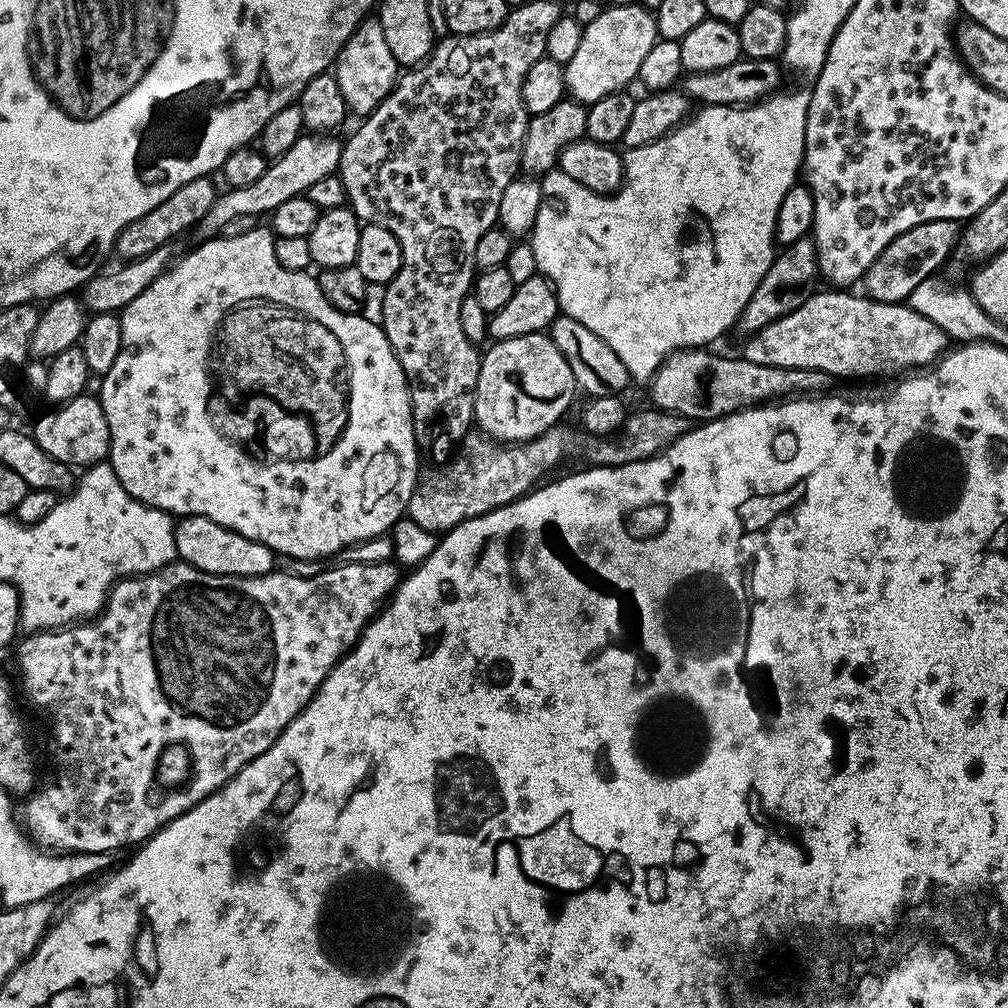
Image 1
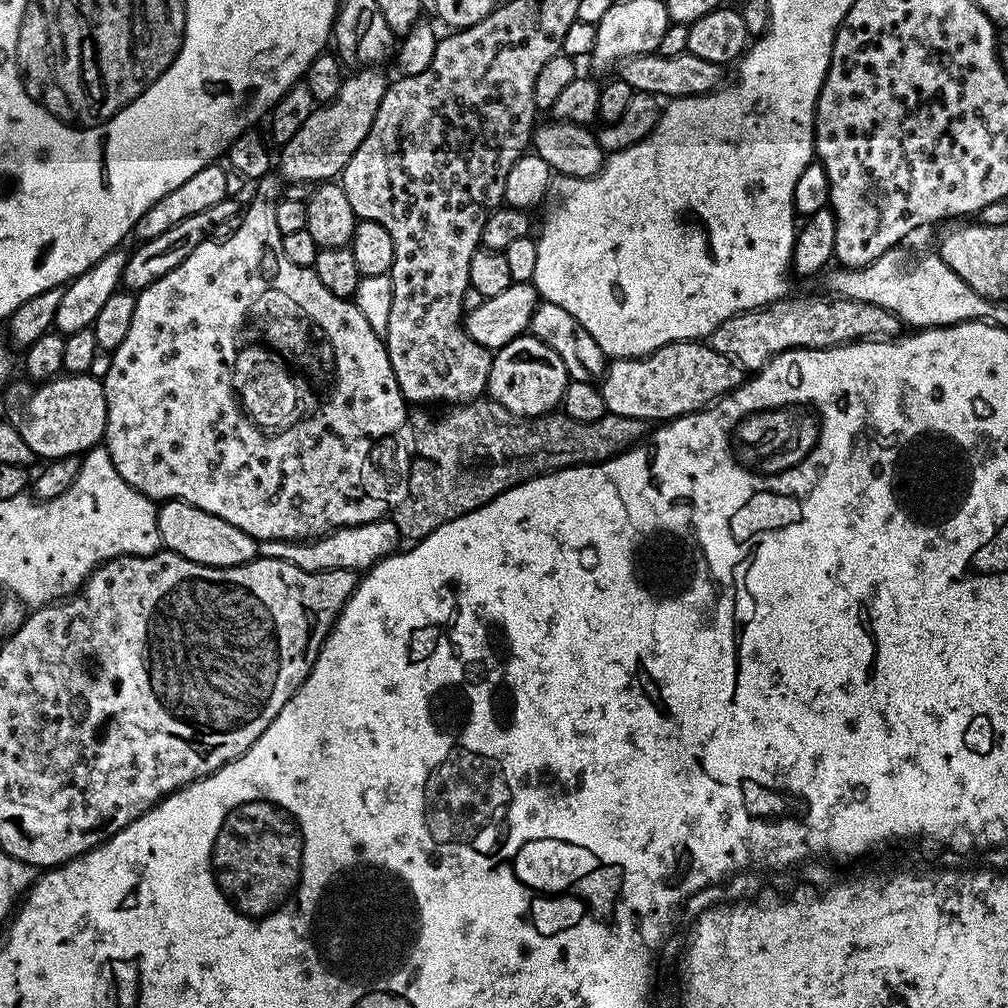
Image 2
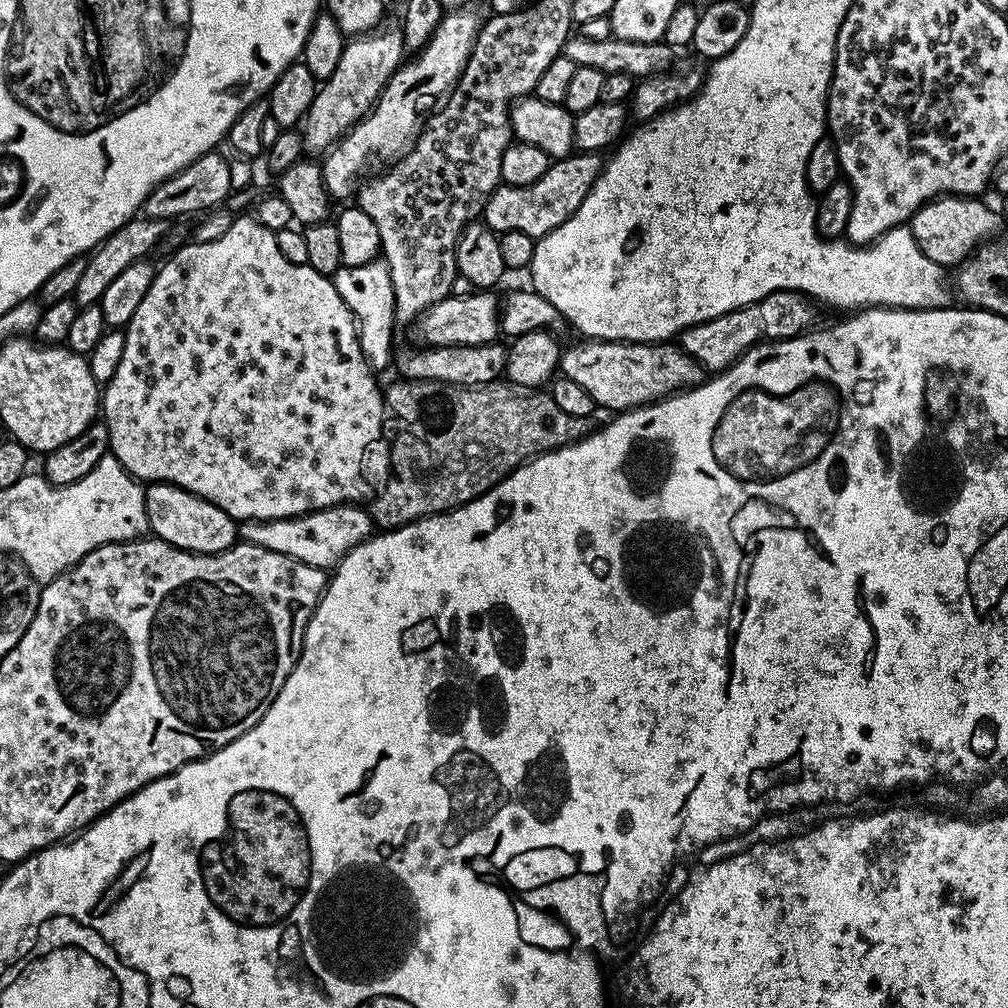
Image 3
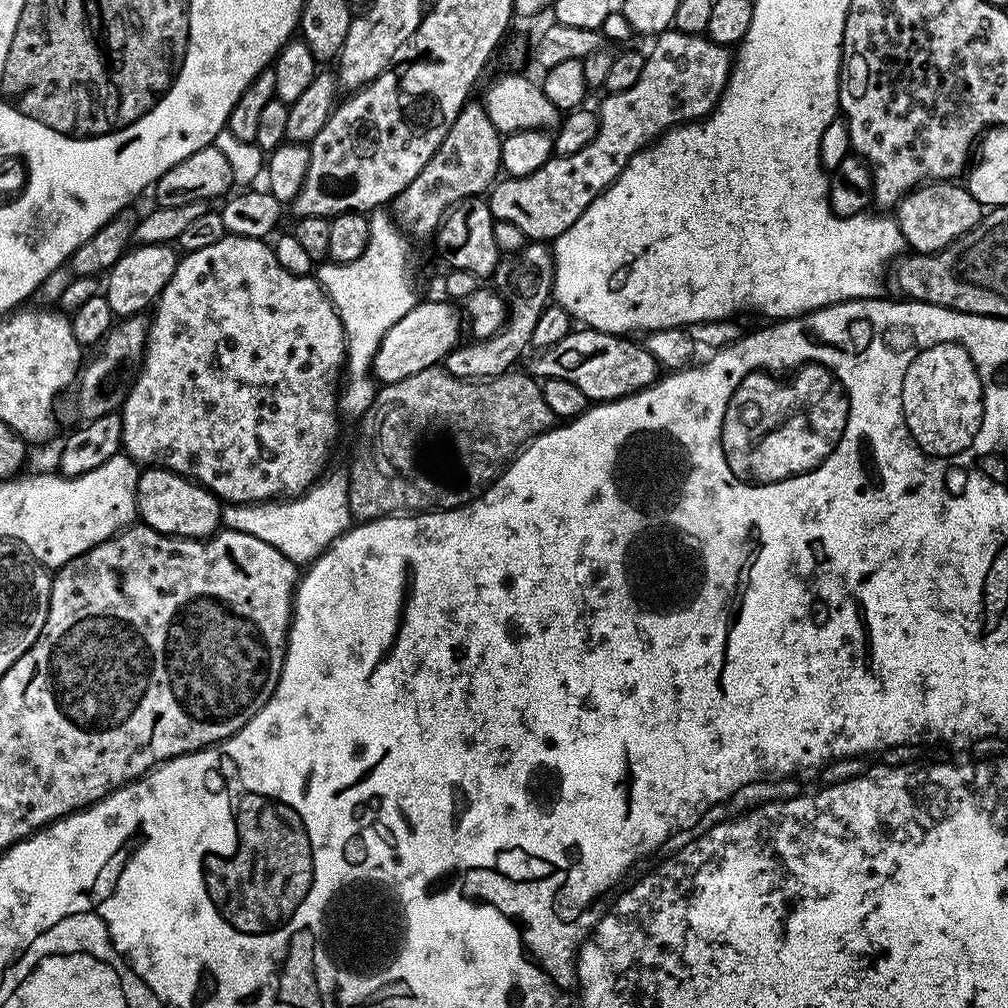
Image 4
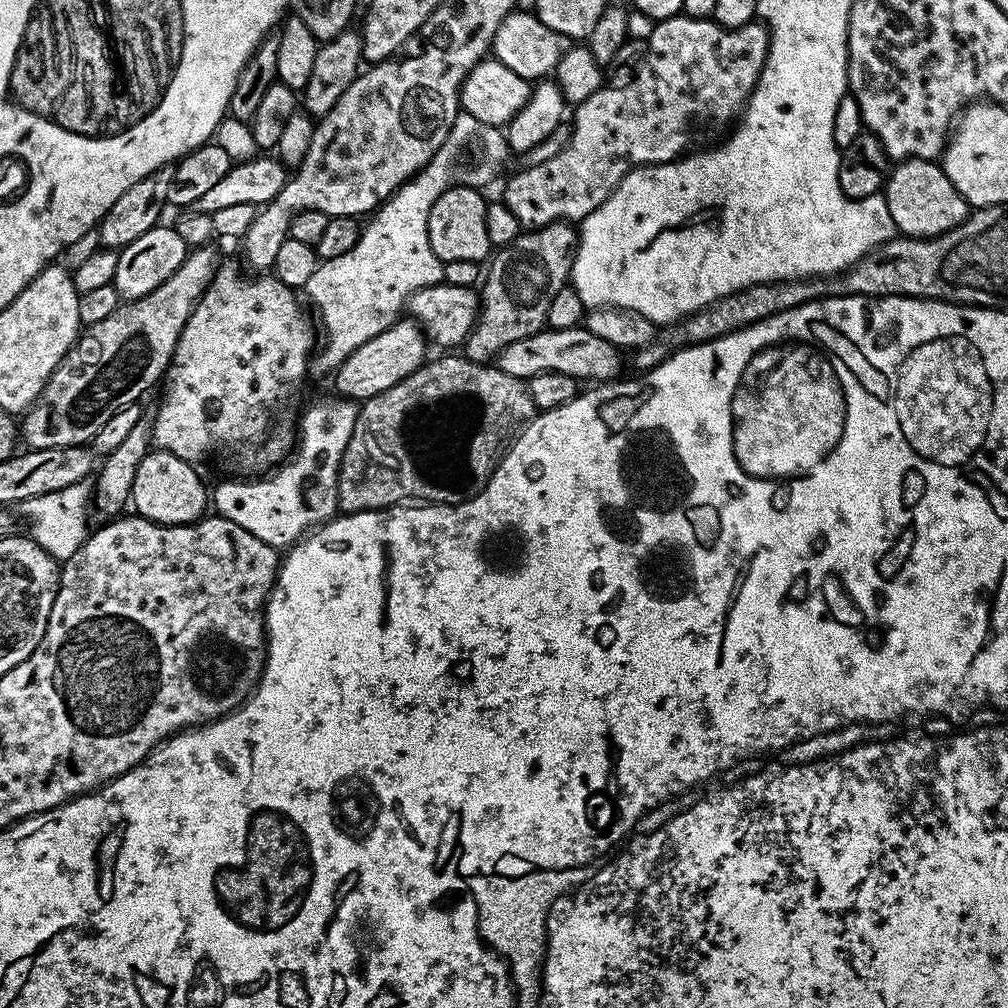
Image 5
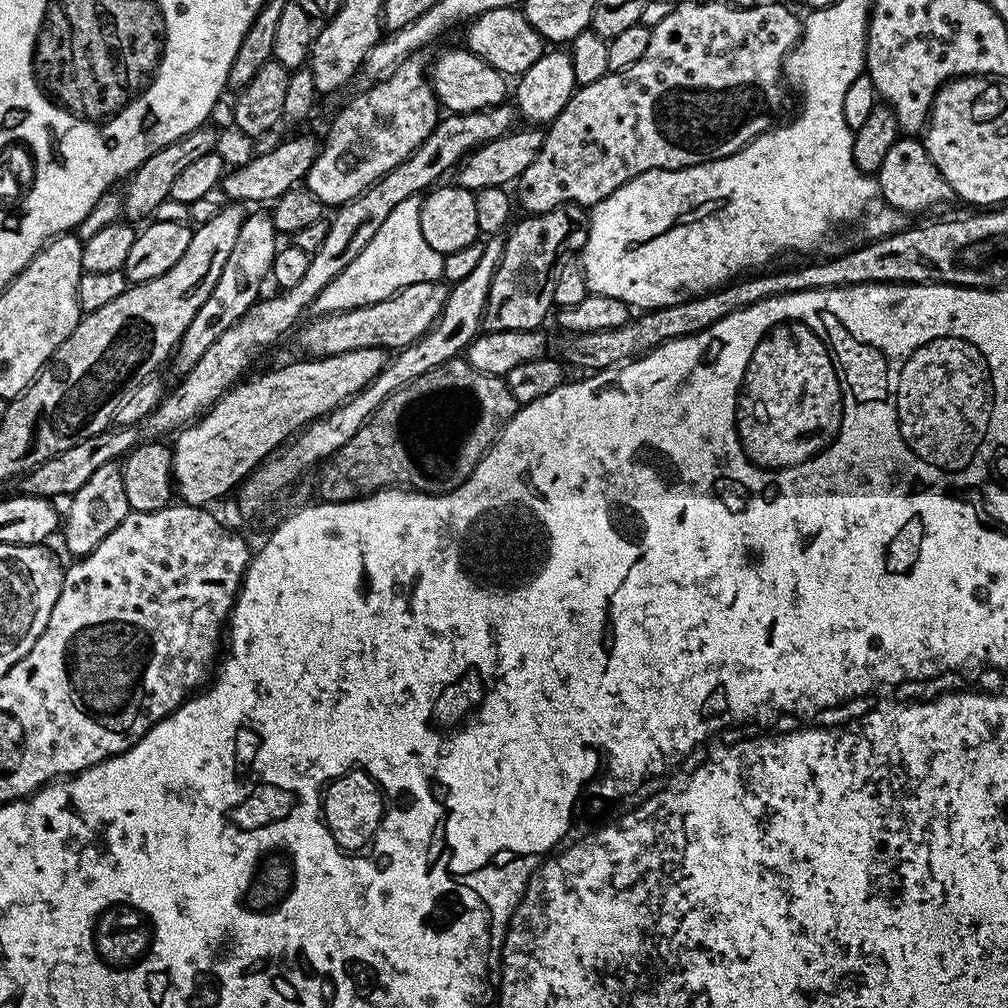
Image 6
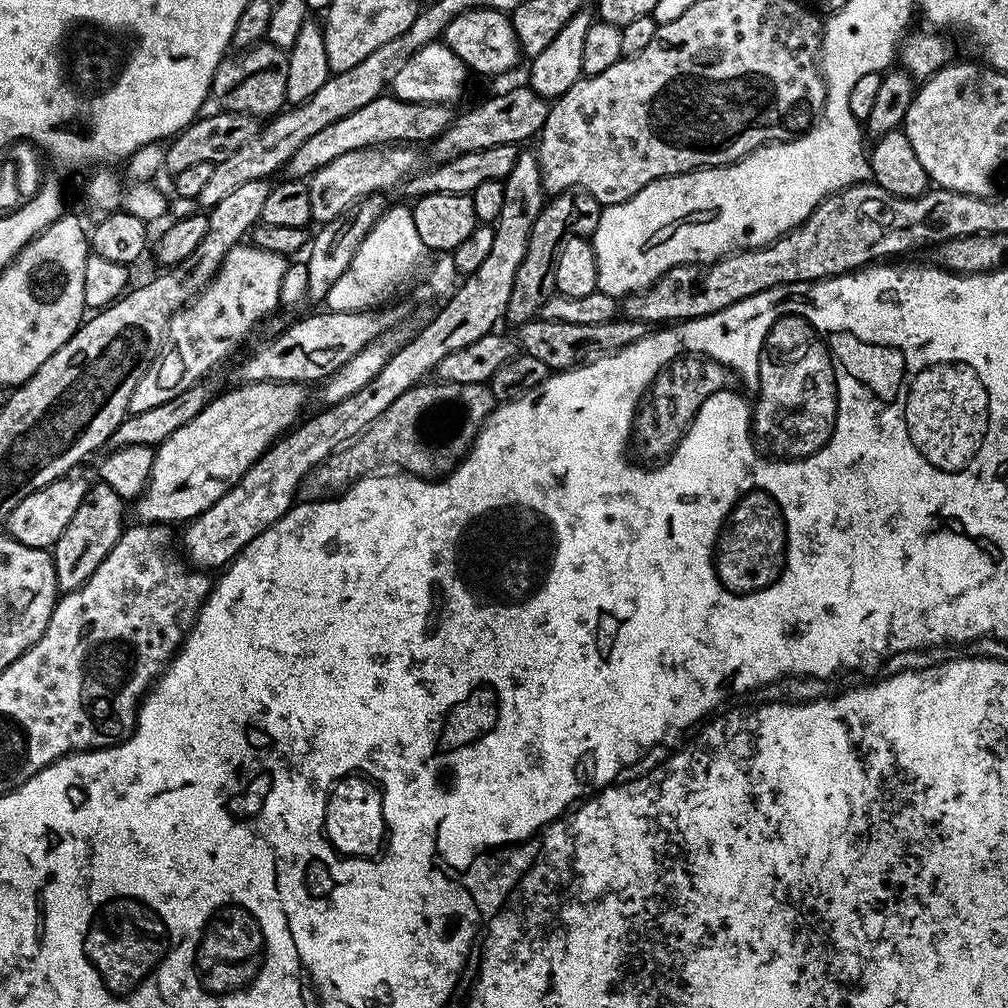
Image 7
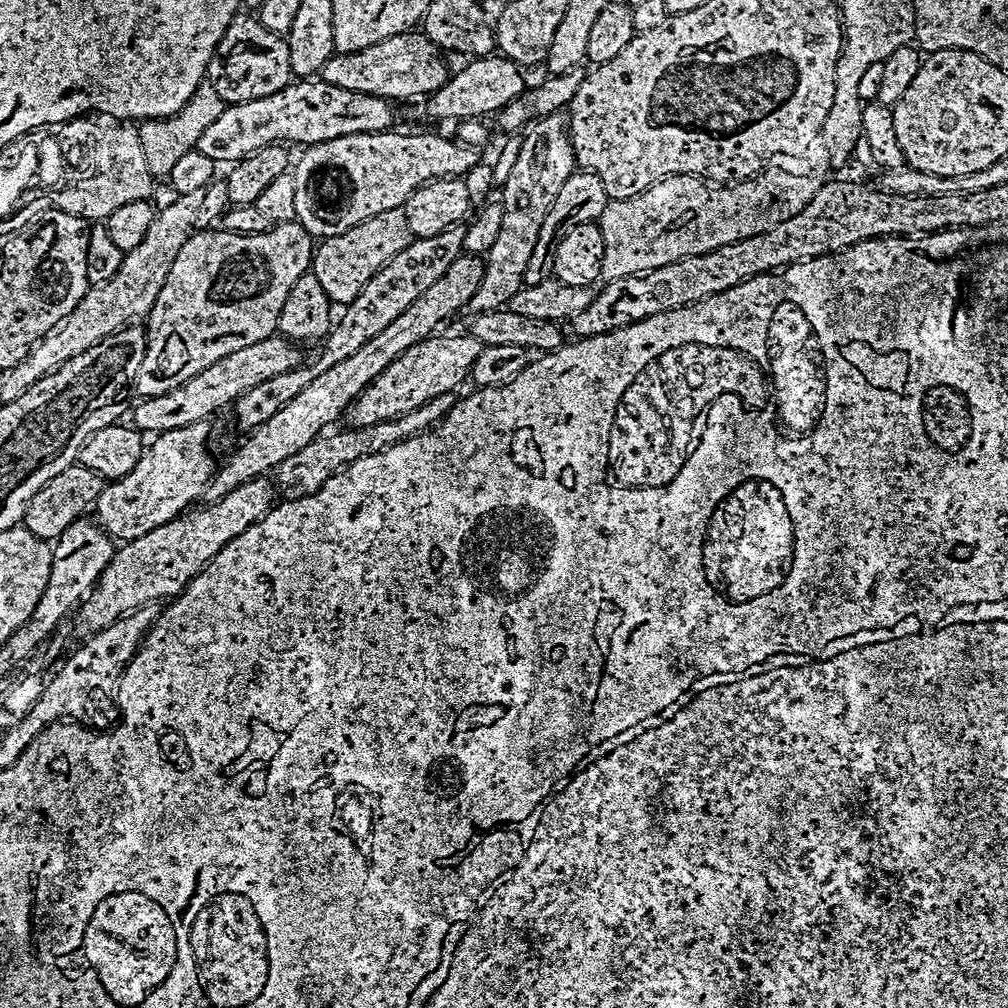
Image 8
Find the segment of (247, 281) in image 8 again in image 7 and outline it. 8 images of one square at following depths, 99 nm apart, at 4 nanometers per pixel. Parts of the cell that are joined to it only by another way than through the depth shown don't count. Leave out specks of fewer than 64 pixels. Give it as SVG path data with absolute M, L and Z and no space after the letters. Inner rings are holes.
M241 242L226 254L220 263L215 276L200 289L198 295L191 302L184 305L179 312L173 314L168 321L168 329L164 332L164 341L155 358L150 362L146 374L134 386L134 394L130 394L129 413L140 414L168 402L178 394L182 394L188 387L199 383L215 366L219 360L224 360L275 308L281 307L280 291L282 278L286 274L289 261L277 252L265 248L258 248L251 242Z

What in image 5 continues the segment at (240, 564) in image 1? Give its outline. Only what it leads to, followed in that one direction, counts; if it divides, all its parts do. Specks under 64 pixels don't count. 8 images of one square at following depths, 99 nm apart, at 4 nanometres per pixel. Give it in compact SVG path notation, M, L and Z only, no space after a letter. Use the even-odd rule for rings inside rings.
M149 450L134 474L130 504L135 515L145 516L156 524L195 524L210 508L209 485L204 485L196 468L195 463L178 458L178 454Z

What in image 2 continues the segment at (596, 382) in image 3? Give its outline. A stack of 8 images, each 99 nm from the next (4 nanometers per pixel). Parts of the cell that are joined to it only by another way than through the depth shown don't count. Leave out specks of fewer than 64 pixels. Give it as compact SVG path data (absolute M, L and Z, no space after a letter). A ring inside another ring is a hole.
M676 340L649 356L613 359L605 367L598 387L611 415L645 422L667 422L691 412L701 412L709 404L733 392L745 379L744 369L730 362L730 358L718 354L711 343Z

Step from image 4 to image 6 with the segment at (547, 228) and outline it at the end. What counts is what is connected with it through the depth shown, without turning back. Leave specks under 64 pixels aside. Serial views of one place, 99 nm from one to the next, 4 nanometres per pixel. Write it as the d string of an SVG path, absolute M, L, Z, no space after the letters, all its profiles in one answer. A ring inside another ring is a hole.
M724 2L724 4L676 4L673 10L666 18L662 18L662 22L658 22L658 26L654 26L650 29L650 46L646 50L646 54L641 60L638 61L634 66L630 66L625 72L609 72L607 76L598 78L598 82L590 82L583 86L577 87L576 91L573 92L570 102L566 102L566 106L562 110L562 114L558 114L558 118L553 120L551 124L547 125L546 135L544 137L544 146L542 150L536 155L536 160L530 162L530 166L526 166L526 170L521 174L518 181L518 187L520 187L520 200L518 196L518 204L525 208L525 213L528 214L539 214L541 212L549 212L554 210L558 206L563 204L578 204L581 206L595 206L598 202L602 202L610 194L614 194L614 190L618 190L626 182L630 182L634 178L638 178L638 174L646 174L649 170L678 170L679 168L689 168L690 166L698 166L704 164L707 160L721 160L726 158L730 154L740 152L747 146L751 140L762 135L762 133L769 131L773 127L774 121L772 116L776 116L780 112L780 107L784 104L784 92L780 89L782 85L782 77L784 74L784 59L787 58L789 52L795 48L797 42L800 40L800 34L802 31L802 20L798 15L795 16L790 9L784 4L764 4L764 2L758 2L753 8L733 8L731 3Z

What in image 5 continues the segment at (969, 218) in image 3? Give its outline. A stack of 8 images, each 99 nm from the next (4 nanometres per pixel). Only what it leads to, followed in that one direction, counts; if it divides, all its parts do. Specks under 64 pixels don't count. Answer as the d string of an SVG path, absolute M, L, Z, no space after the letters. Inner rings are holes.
M913 158L899 161L887 173L882 195L890 210L890 218L896 223L897 233L906 236L940 236L958 227L970 214L966 198L954 190L950 178L946 178L943 167L936 160Z

